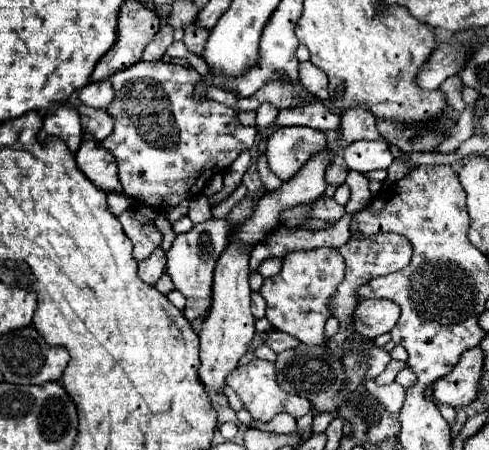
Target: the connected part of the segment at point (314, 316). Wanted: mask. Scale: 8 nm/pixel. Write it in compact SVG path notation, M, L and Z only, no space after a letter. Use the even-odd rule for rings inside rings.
M327 247L285 255L281 273L263 281L263 287L259 291L267 301L269 323L279 331L297 337L305 345L327 343L329 339L325 337L325 319L331 315L327 309L327 299L335 293L335 287L343 279L343 271L343 257Z

